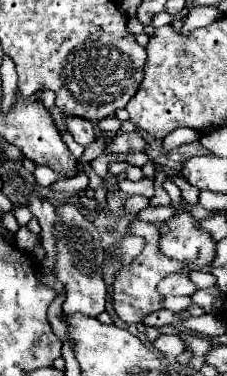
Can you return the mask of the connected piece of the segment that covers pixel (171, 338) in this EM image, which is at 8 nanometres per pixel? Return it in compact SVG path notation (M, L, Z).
M161 335L155 343L155 349L159 353L163 353L167 359L175 359L179 357L181 353L185 353L185 345L183 341L179 339L179 335Z

